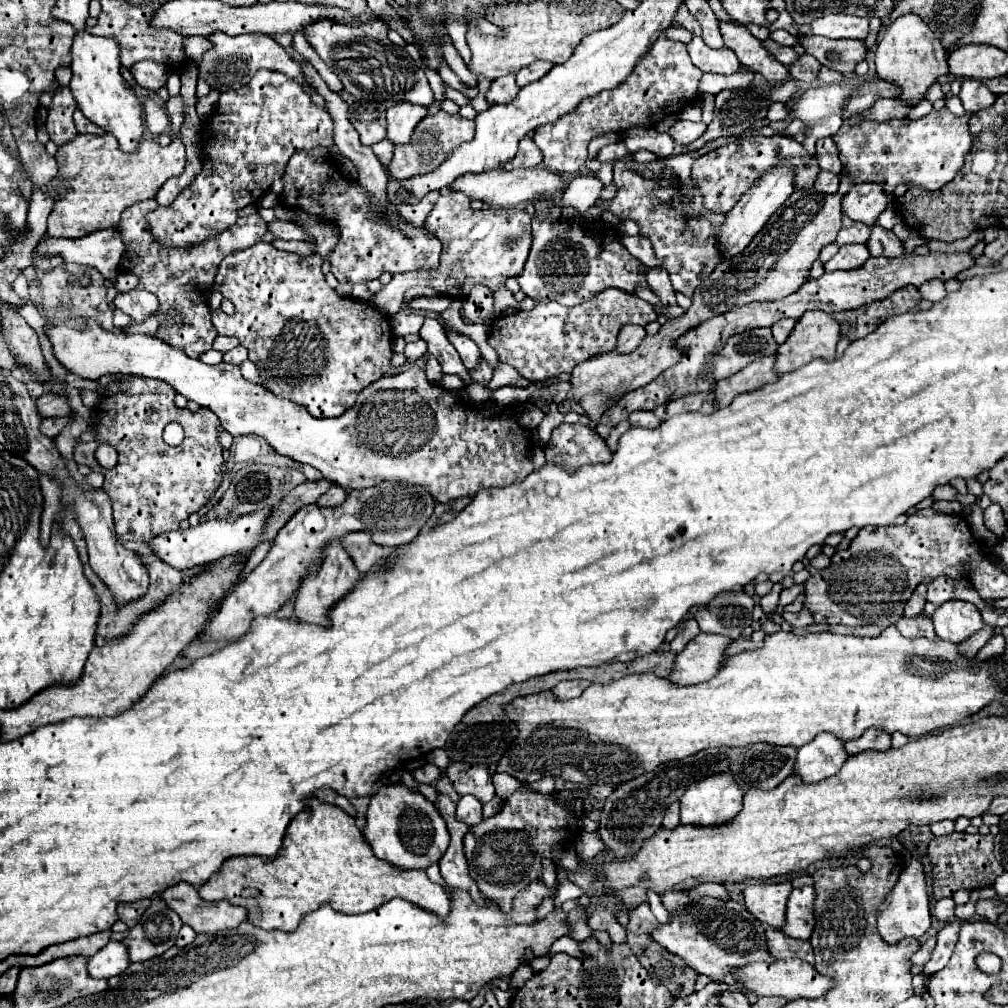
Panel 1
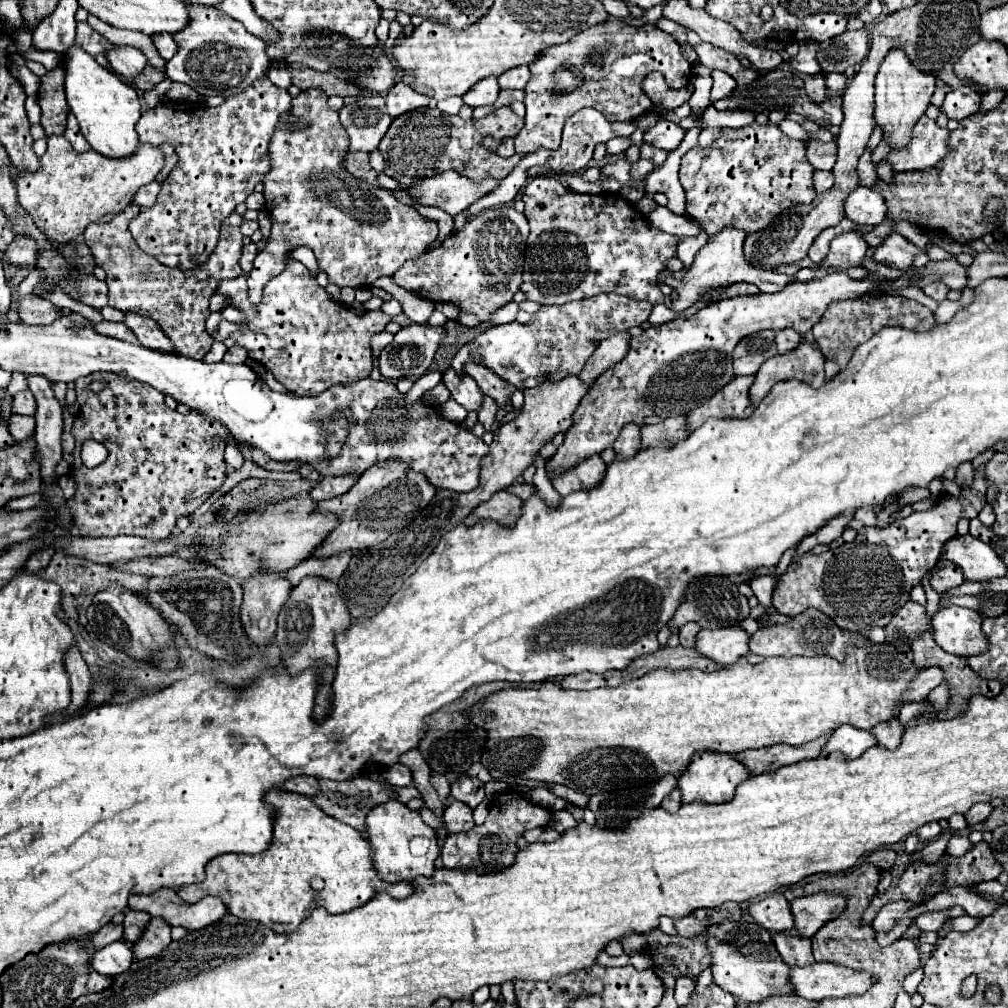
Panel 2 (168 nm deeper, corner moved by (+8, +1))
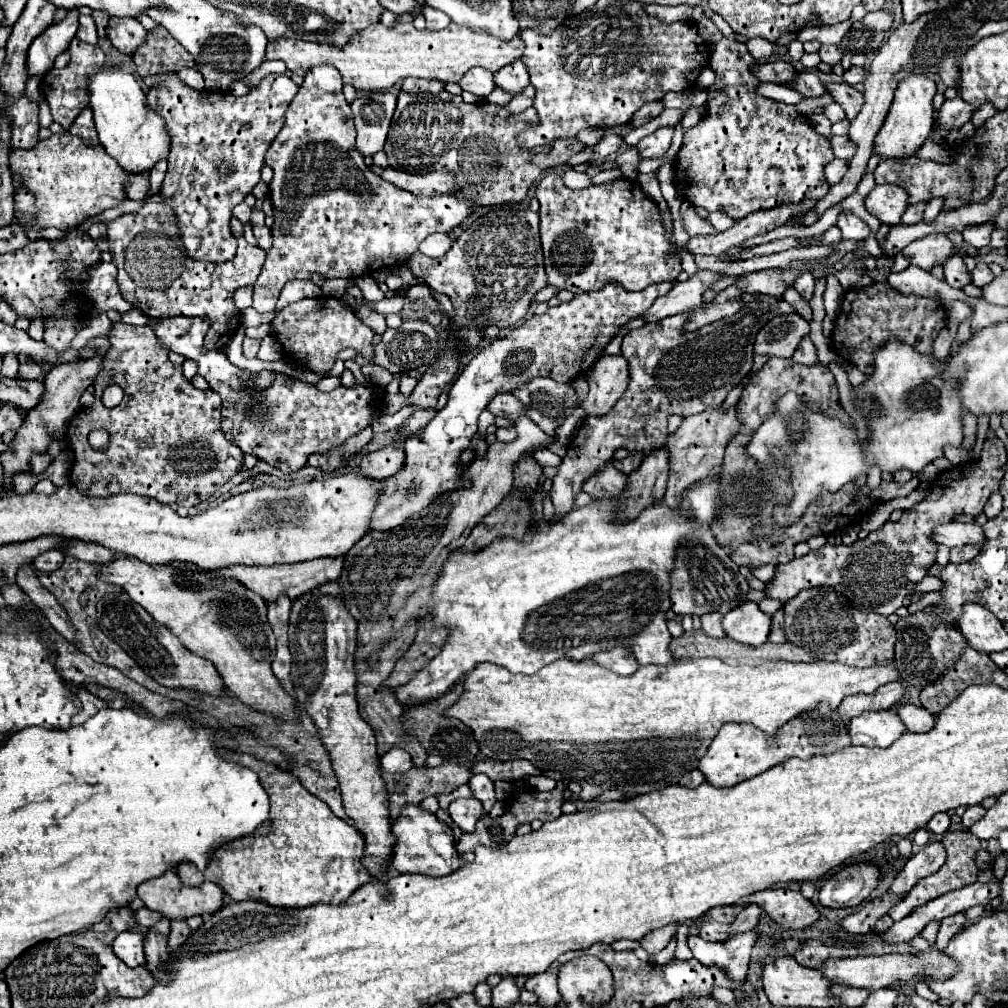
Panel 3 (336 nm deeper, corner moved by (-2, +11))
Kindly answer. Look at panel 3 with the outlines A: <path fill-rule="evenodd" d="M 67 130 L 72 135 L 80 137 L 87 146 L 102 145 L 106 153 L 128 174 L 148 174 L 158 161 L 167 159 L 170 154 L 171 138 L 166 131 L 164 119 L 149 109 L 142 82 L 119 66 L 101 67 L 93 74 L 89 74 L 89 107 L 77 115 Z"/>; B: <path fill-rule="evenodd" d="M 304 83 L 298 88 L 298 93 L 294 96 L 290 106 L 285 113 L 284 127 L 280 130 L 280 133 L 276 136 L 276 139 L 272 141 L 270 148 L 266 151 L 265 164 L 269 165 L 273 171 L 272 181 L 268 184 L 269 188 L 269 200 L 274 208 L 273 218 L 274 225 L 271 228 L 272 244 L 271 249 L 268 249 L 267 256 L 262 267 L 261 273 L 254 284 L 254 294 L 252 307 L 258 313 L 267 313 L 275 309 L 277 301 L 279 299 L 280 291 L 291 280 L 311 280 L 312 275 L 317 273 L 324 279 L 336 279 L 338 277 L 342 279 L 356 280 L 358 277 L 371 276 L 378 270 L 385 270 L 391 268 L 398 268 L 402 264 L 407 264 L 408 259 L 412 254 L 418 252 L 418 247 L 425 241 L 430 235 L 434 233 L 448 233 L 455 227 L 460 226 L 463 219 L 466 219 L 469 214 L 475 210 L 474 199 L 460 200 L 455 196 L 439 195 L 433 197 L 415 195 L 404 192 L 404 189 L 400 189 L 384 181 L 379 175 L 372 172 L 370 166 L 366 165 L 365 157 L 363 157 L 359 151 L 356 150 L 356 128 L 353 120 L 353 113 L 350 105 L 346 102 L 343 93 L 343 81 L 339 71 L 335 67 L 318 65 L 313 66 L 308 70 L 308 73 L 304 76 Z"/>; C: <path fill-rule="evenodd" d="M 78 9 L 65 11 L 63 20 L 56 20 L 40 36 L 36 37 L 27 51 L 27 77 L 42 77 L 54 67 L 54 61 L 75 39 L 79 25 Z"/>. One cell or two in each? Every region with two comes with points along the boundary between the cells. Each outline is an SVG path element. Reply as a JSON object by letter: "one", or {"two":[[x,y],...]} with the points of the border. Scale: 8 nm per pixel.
{"A":{"two":[[90,107],[94,125],[99,143]]},"B":"one","C":"one"}

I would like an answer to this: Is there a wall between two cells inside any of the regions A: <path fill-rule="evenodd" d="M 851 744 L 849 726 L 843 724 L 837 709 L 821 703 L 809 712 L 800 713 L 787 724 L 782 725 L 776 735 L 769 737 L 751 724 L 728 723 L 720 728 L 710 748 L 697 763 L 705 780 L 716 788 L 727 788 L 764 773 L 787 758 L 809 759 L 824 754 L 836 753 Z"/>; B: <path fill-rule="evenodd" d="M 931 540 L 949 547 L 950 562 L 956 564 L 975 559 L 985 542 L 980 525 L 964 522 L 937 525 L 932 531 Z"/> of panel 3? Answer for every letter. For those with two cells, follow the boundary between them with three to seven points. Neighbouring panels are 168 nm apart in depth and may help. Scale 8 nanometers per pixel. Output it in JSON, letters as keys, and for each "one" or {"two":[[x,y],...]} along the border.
{"A":"one","B":{"two":[[981,545],[963,544],[955,546],[951,550]]}}

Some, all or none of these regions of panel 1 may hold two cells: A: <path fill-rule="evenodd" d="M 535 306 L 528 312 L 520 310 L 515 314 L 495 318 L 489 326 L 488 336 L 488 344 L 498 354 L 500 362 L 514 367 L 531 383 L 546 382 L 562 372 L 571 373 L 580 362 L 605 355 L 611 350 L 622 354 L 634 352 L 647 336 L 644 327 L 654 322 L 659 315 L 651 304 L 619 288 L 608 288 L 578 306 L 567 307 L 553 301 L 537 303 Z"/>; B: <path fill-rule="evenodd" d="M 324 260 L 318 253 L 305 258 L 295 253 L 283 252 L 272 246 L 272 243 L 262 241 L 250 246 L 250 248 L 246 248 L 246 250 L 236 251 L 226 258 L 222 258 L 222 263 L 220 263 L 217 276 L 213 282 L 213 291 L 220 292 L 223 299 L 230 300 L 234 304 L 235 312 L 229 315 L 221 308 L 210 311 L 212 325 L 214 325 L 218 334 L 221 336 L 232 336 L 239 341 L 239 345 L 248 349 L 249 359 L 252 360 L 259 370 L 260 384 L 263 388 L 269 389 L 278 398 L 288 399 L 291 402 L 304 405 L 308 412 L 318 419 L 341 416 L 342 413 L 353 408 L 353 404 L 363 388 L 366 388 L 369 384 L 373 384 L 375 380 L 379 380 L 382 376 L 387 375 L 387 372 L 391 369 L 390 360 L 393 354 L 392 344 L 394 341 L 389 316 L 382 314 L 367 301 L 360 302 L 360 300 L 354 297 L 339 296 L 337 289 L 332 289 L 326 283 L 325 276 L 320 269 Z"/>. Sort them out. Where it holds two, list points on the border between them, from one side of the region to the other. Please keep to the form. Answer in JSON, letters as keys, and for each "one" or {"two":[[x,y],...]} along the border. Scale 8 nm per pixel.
{"A":{"two":[[643,327],[634,323],[625,325],[617,333],[614,344],[615,349]]},"B":"one"}

